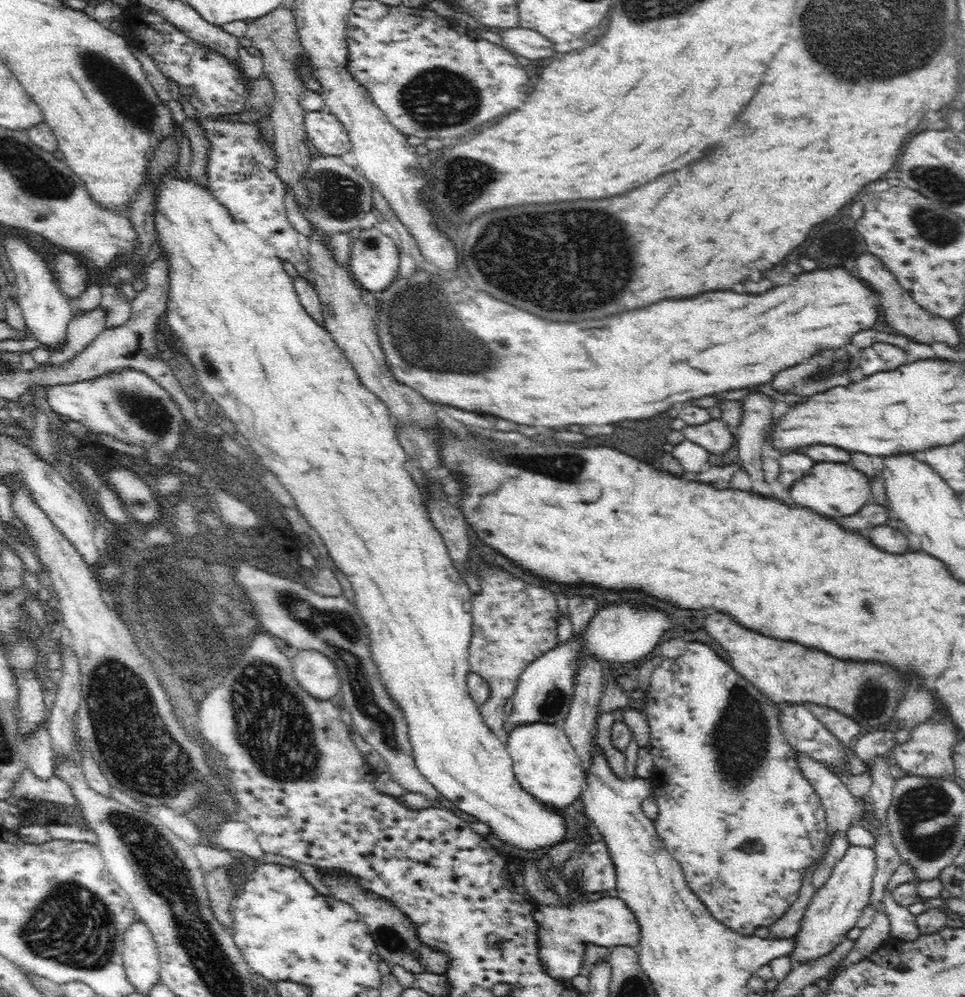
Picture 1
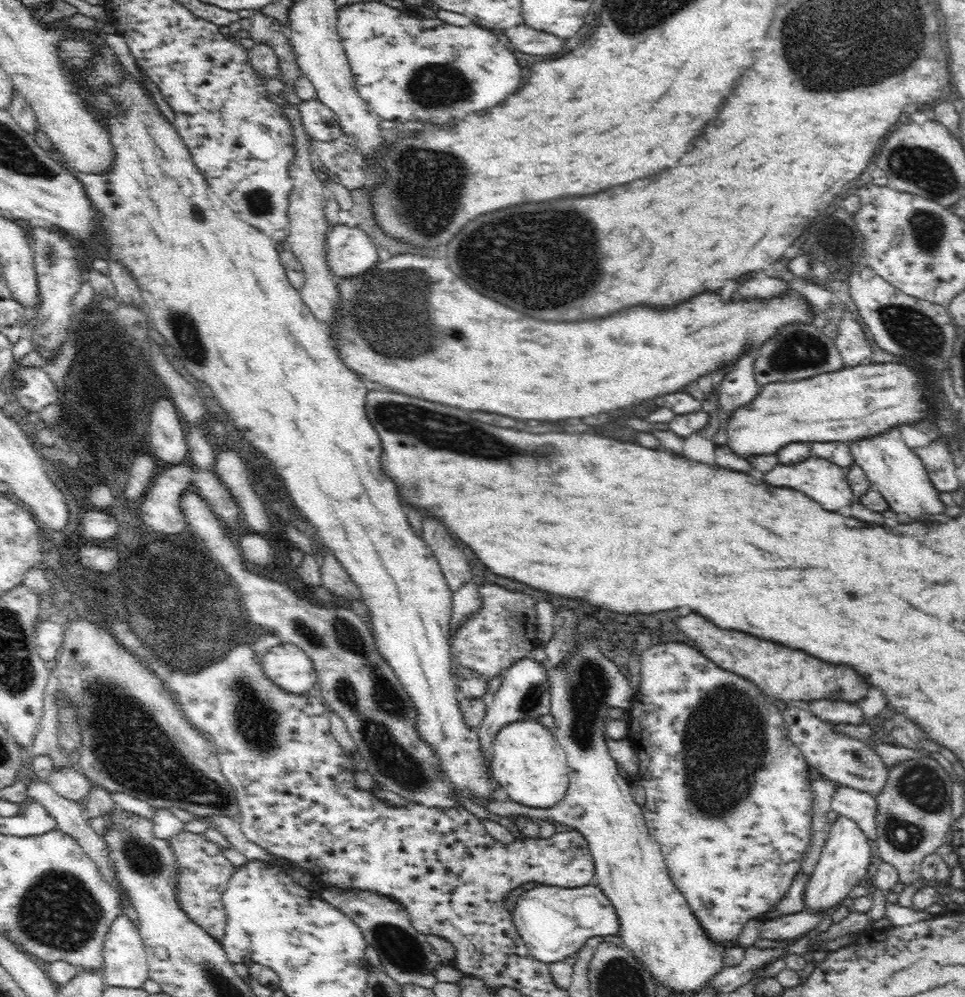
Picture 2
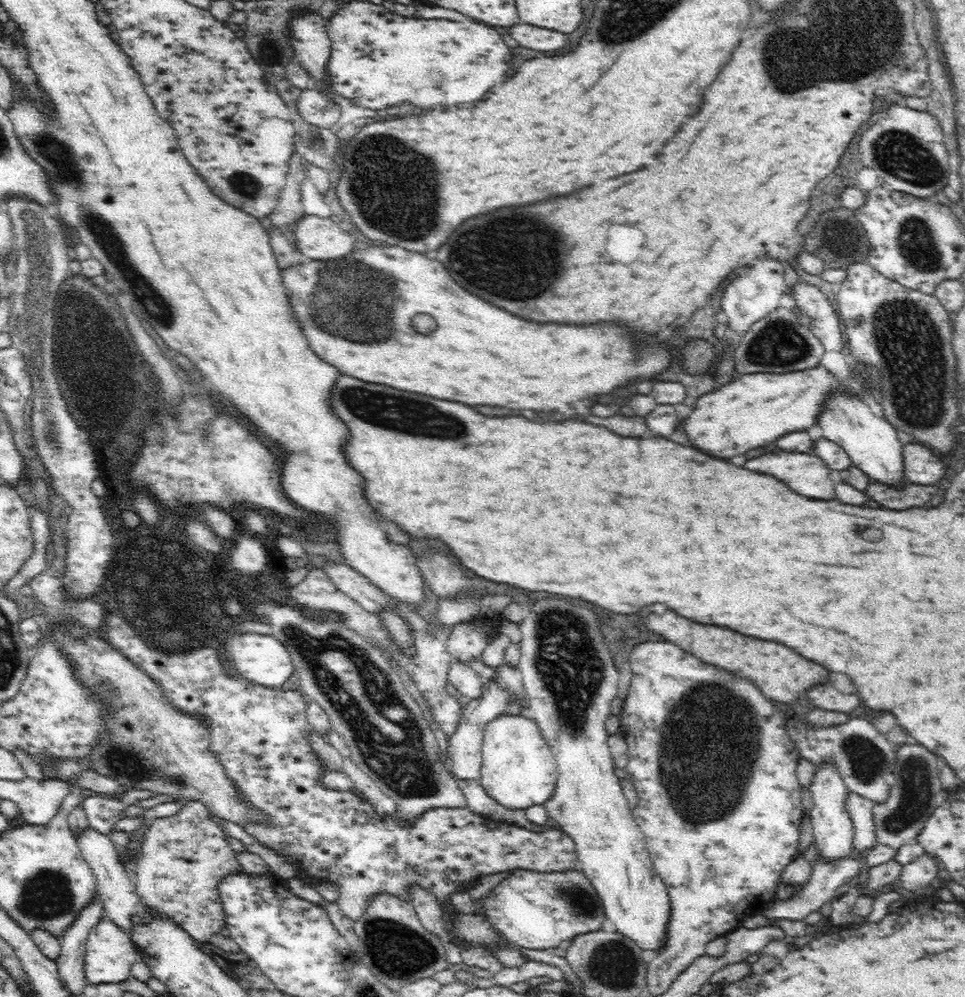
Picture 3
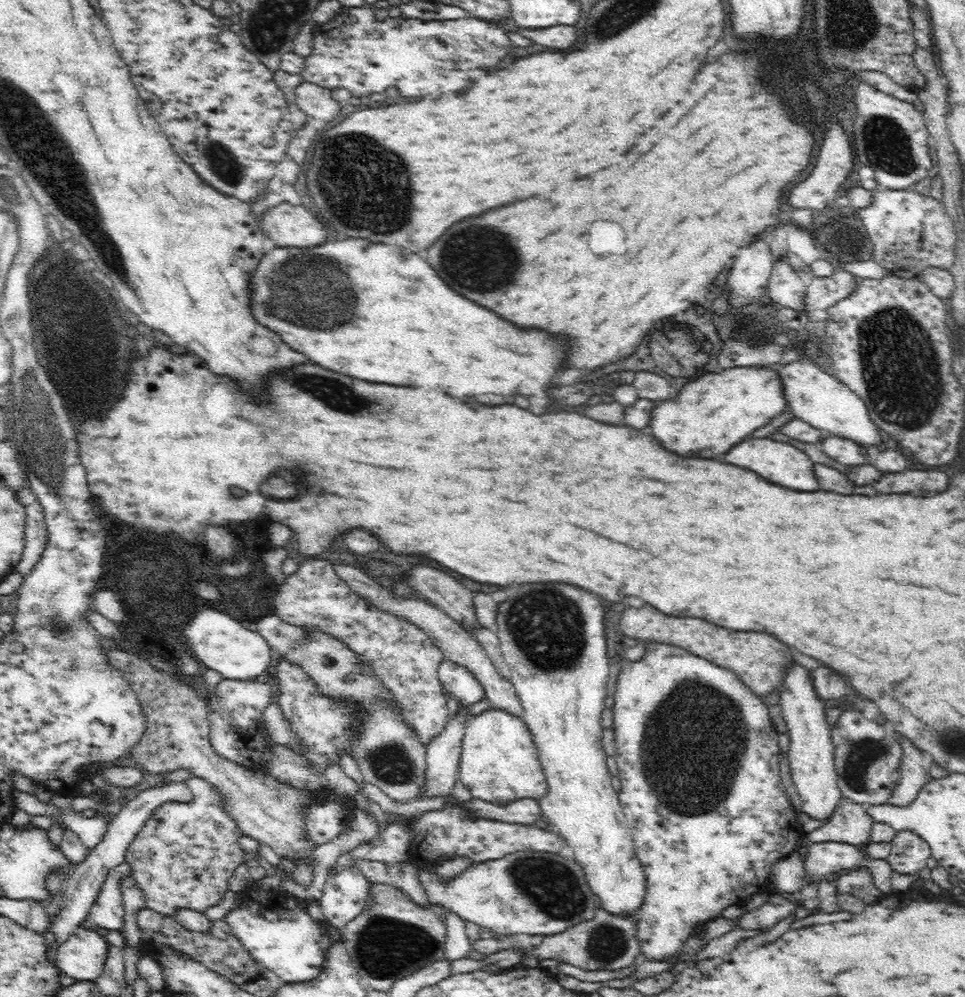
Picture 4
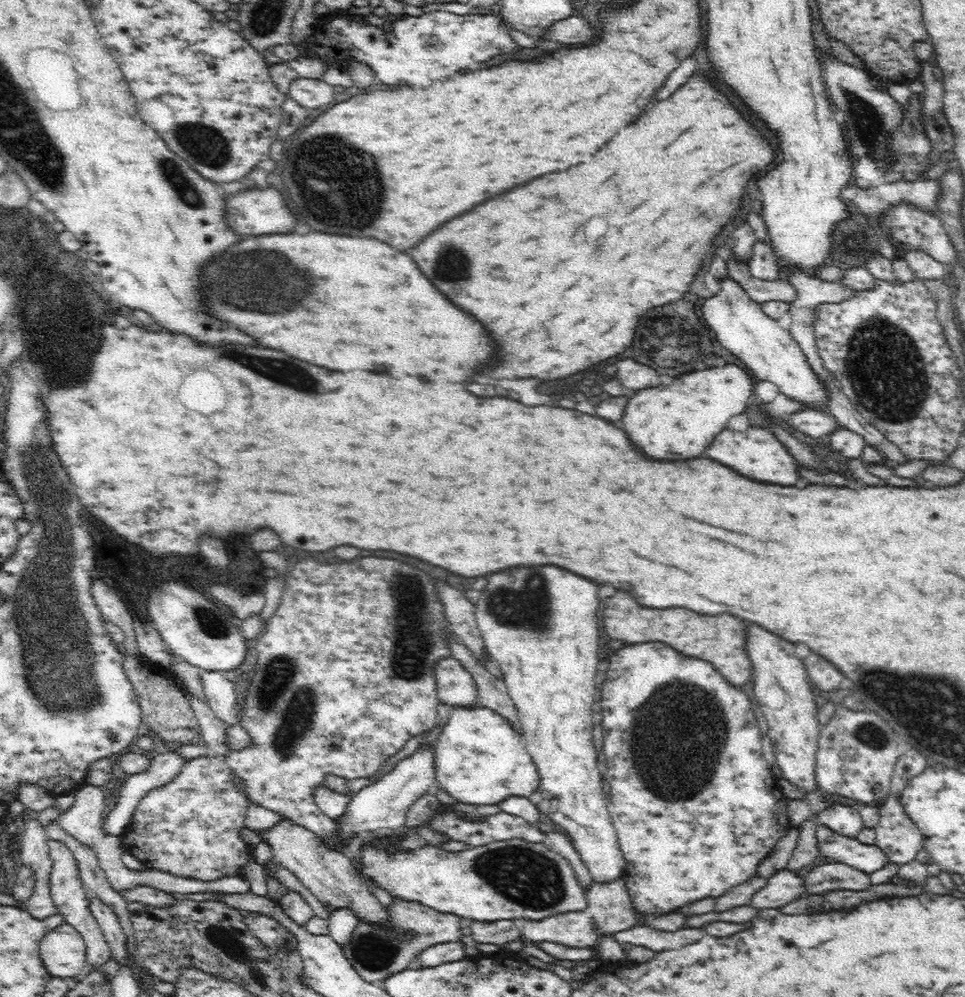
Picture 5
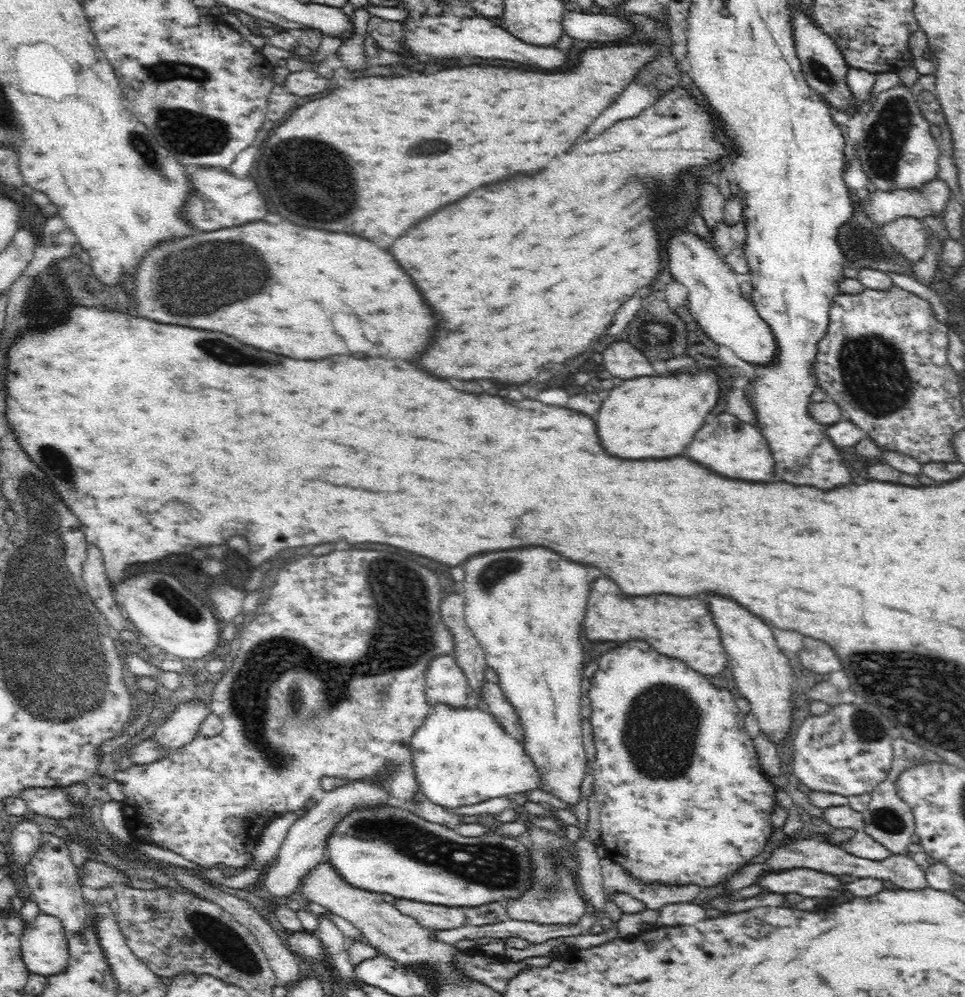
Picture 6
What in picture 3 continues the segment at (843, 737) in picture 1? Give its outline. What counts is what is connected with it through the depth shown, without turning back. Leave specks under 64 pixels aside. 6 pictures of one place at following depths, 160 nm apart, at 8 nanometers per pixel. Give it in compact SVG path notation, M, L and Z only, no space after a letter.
M816 686L808 691L807 697L819 709L845 715L852 714L862 703L857 694L847 695L832 686Z

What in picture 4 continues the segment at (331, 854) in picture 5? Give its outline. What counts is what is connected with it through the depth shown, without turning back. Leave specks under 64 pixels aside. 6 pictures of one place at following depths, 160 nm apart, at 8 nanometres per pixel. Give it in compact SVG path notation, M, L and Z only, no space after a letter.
M108 642L104 648L106 662L121 671L122 677L137 694L138 702L146 717L146 728L142 738L129 751L132 760L142 772L152 775L166 775L178 770L187 770L199 779L205 779L220 790L224 806L237 823L243 835L260 840L270 846L284 859L296 862L293 880L312 888L314 874L310 868L312 844L304 837L306 825L302 808L310 806L316 799L314 792L296 789L289 783L281 783L262 769L244 769L226 759L222 759L209 741L211 724L209 721L209 701L189 682L180 682L170 674L152 668L146 660L134 654L122 652L121 648Z

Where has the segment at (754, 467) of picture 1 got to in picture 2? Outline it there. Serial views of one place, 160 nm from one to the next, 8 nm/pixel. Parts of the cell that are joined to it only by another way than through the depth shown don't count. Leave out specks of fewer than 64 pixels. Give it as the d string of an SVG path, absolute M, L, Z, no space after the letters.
M754 352L746 354L738 362L738 366L724 376L717 395L724 416L730 416L736 407L750 404L760 392L760 385L754 378L752 364L754 364Z

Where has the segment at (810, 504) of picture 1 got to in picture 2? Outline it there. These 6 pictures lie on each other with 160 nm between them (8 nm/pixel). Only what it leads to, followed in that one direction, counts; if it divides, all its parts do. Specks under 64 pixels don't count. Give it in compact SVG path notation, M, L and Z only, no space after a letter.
M810 456L804 462L791 464L790 466L785 464L776 465L775 468L766 473L765 478L766 482L770 482L774 486L790 487L790 489L802 491L823 510L843 513L847 512L849 506L856 504L857 500L845 471L846 469L829 460Z

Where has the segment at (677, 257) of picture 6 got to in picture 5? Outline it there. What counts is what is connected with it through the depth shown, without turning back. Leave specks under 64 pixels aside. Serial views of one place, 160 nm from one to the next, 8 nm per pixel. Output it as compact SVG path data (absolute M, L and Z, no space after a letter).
M726 280L720 284L722 292L704 302L702 314L708 328L714 330L718 342L738 356L756 376L757 380L772 382L780 393L804 405L804 410L814 410L821 414L830 414L830 385L814 373L800 345L793 339L792 333L779 321L768 317L760 304L752 301L741 284Z

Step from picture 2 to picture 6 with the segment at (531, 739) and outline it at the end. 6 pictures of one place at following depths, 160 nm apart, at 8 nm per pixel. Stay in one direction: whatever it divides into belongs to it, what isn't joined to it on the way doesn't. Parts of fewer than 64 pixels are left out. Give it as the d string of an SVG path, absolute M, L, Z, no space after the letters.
M445 704L432 705L432 716L426 718L420 730L412 735L412 748L414 748L414 770L416 780L422 792L434 804L446 808L459 806L472 806L480 804L490 798L510 797L520 798L522 794L535 790L541 785L541 774L534 766L533 759L525 751L522 742L512 738L504 727L484 707L466 709Z

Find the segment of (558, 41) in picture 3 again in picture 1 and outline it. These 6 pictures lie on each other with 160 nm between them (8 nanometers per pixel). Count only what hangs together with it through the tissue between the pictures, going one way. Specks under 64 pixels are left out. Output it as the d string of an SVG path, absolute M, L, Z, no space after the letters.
M515 27L500 32L503 46L513 54L518 54L528 60L548 58L554 54L553 42L546 40L545 36L537 31Z

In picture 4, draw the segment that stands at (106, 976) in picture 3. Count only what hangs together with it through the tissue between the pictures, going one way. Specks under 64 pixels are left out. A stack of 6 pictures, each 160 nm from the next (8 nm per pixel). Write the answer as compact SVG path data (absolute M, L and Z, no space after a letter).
M78 929L63 945L58 945L56 952L58 968L66 976L70 976L77 981L95 981L102 976L111 946L98 931Z

